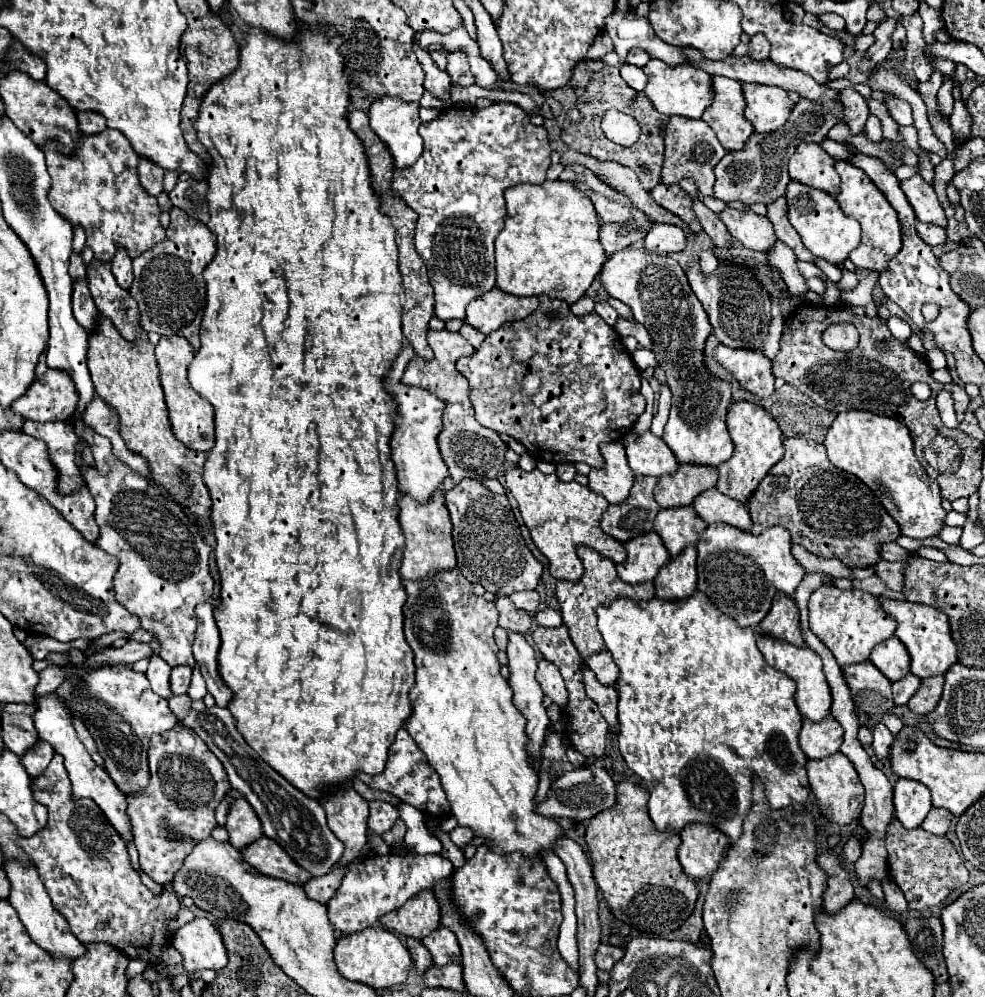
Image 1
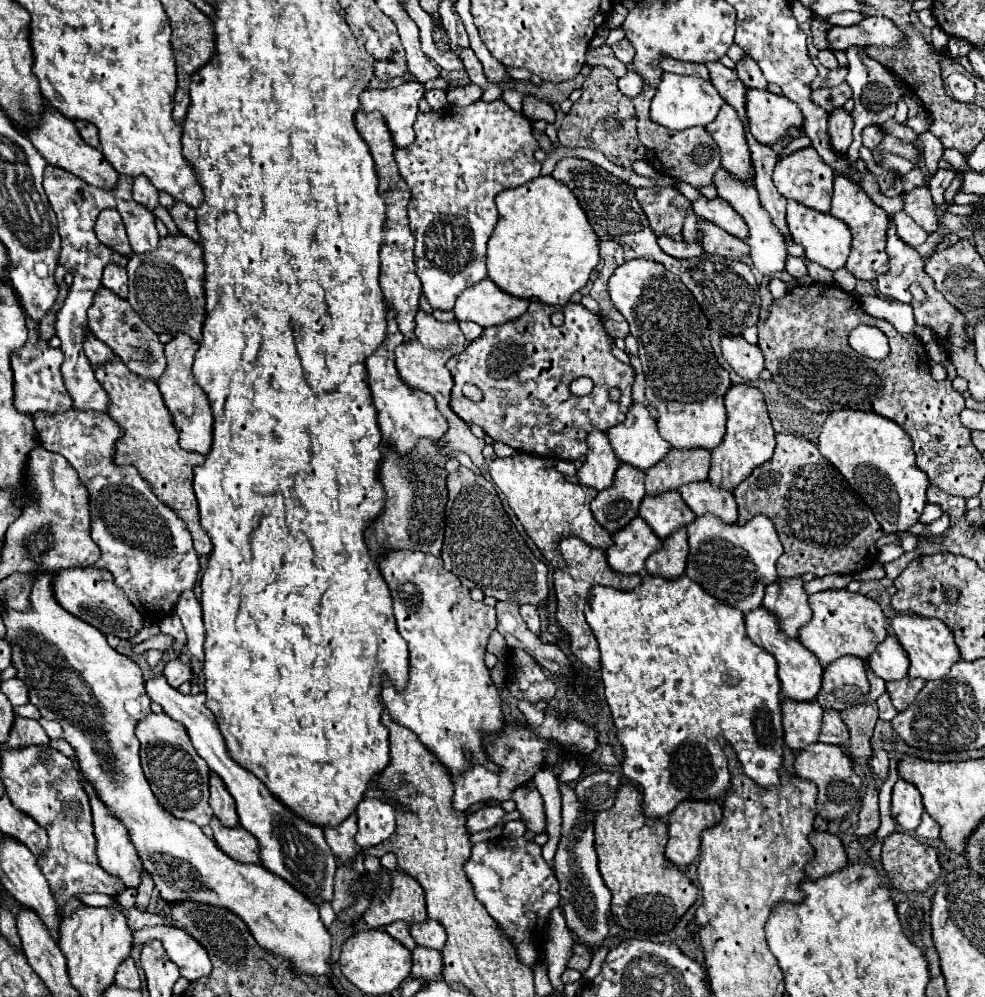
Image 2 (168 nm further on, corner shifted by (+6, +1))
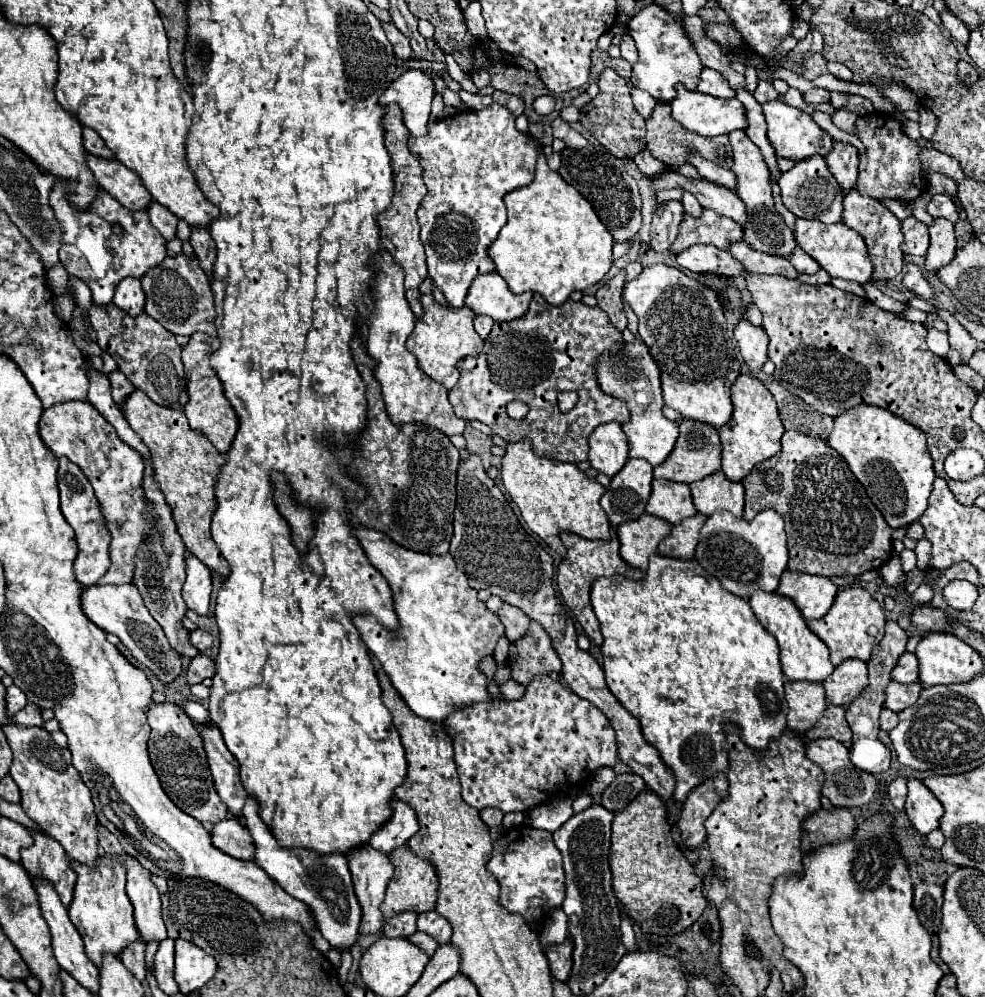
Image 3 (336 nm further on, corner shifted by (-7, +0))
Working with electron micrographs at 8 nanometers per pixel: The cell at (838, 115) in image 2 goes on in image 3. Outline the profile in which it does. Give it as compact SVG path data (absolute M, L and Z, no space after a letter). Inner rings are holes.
M835 142L825 162L833 178L839 182L839 186L847 194L857 182L857 148L845 142Z

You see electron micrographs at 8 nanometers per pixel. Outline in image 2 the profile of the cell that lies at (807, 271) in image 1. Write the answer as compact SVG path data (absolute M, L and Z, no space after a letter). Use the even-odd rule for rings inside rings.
M792 255L788 257L786 271L788 271L794 279L800 279L800 277L806 277L806 275L808 275L808 269L806 269L804 261L802 261L802 259L798 259L798 257L792 257Z

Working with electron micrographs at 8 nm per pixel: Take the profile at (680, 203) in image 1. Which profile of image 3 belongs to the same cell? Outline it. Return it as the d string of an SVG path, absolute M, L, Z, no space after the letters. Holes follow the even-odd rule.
M667 202L665 206L659 206L655 210L653 222L651 222L651 248L655 252L667 252L677 236L677 228L683 216L683 204L681 202Z

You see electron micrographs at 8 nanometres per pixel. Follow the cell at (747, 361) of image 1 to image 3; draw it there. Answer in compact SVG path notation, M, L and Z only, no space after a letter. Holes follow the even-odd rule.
M741 318L735 326L735 338L739 342L741 356L749 370L761 370L767 360L767 334L761 326L753 326L749 320Z

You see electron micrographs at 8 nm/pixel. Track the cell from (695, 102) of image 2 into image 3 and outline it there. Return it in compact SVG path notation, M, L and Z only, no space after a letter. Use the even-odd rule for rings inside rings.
M677 88L671 108L673 118L685 130L701 136L719 136L747 128L745 108L737 98L721 100L697 90L689 92L685 88Z

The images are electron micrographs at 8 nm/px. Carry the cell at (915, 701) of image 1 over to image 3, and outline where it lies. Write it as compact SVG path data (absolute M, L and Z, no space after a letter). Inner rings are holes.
M891 680L891 684L885 688L885 702L883 708L889 708L893 712L901 712L907 706L913 706L923 686L919 682L913 684L899 684Z

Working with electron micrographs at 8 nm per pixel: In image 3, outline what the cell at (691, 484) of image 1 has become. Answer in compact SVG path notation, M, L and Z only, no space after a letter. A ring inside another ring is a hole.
M683 418L679 422L679 438L667 456L667 460L659 466L653 468L655 478L665 478L673 482L685 482L691 484L695 480L701 480L721 468L721 442L719 442L719 432L707 422Z

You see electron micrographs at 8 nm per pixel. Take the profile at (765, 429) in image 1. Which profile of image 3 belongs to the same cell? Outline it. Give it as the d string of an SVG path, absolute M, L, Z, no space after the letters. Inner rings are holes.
M741 374L733 386L731 386L731 402L733 402L733 414L729 424L725 424L719 430L721 444L723 444L723 462L721 470L725 476L733 482L741 482L743 476L747 476L755 464L761 460L767 460L775 456L781 450L781 436L783 436L783 424L779 420L777 404L771 396L771 392L751 374Z

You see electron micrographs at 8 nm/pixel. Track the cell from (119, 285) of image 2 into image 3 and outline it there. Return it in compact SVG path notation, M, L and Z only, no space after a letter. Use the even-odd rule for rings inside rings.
M133 278L121 280L121 284L115 290L113 304L119 306L121 310L125 310L133 318L143 314L145 312L145 294L141 288L141 280L133 280Z

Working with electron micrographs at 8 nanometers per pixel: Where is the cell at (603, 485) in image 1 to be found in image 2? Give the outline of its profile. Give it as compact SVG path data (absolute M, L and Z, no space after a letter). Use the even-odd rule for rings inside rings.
M602 431L588 433L588 455L584 465L576 473L578 483L586 487L594 487L596 491L604 491L612 487L618 465L620 461L612 451L606 433Z

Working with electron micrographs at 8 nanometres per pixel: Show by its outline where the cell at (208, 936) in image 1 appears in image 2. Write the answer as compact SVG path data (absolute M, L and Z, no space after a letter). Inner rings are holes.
M158 925L133 932L134 945L144 944L150 939L160 939L164 943L168 957L180 967L182 977L186 977L188 981L196 981L212 971L212 961L208 957L208 951L184 929Z

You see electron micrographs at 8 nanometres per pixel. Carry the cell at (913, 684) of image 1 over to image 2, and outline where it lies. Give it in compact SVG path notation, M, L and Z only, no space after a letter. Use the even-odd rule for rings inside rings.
M880 695L878 699L876 699L876 703L878 703L878 711L880 711L880 719L884 719L884 721L890 721L890 719L894 719L896 715L898 715L898 711L894 709L894 705L892 705L892 699L890 699L890 695Z

